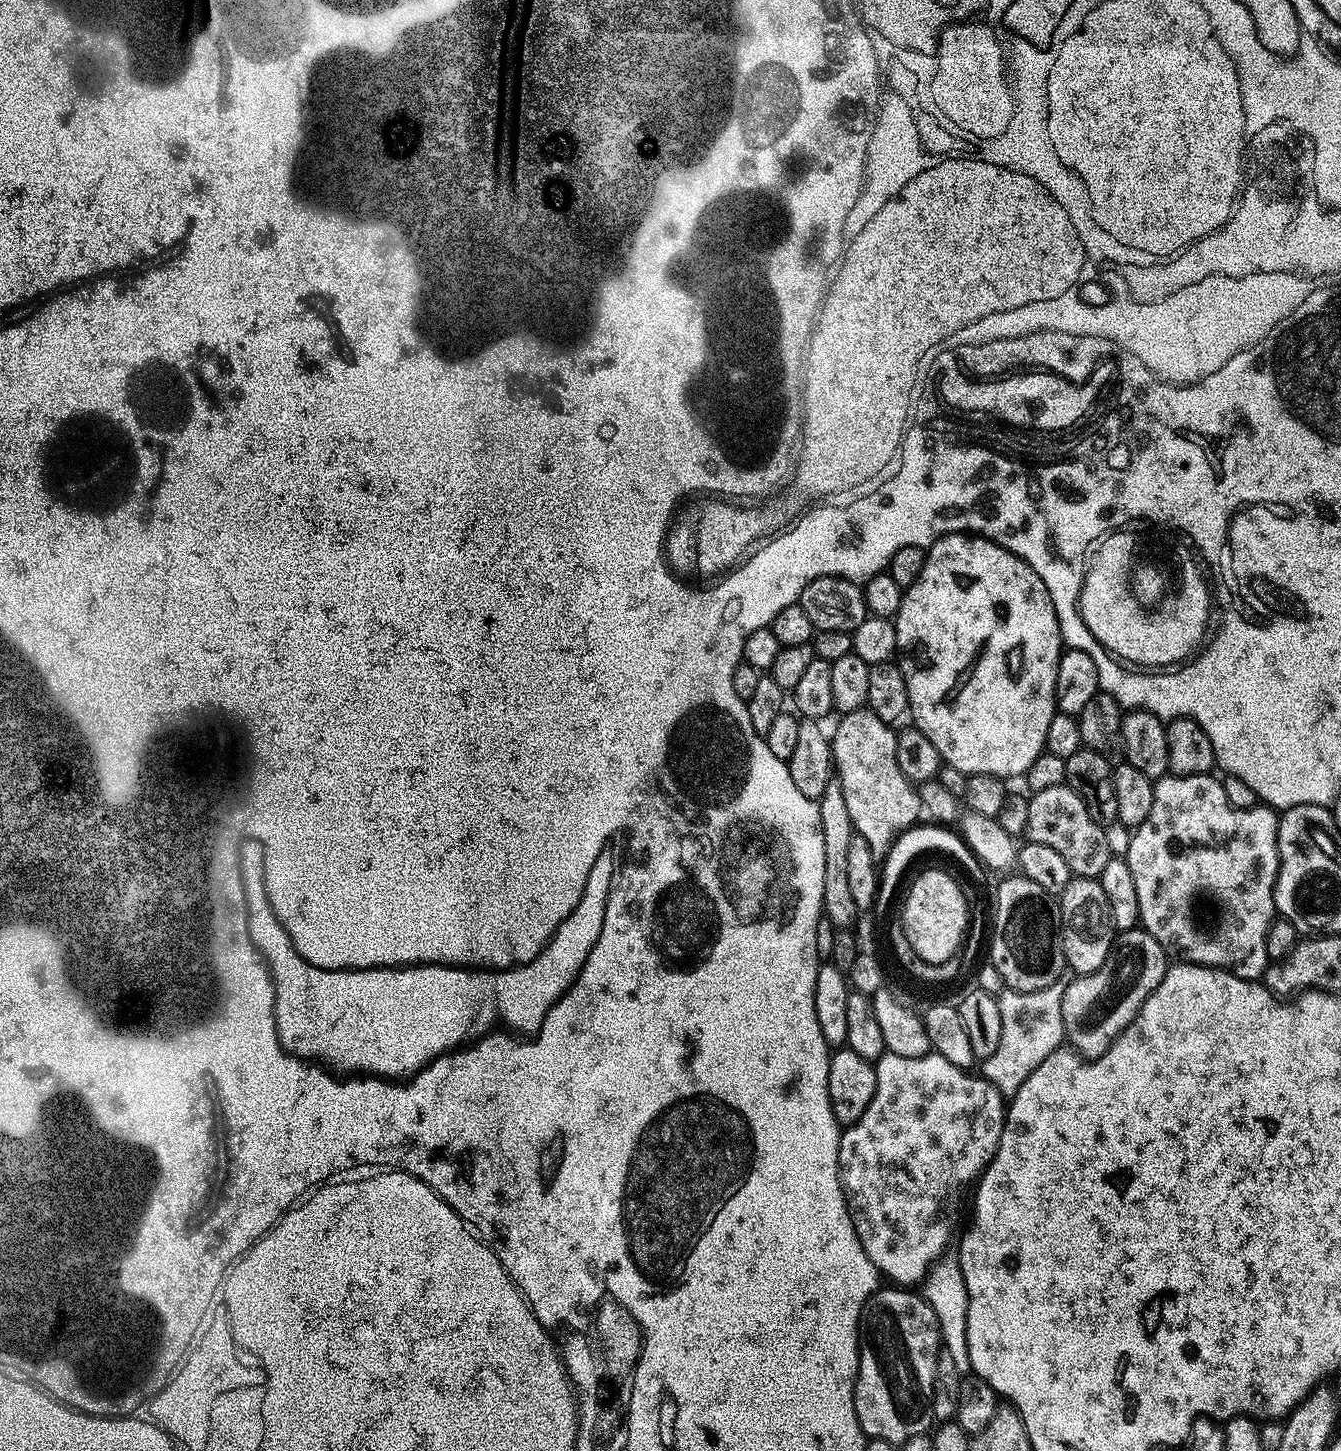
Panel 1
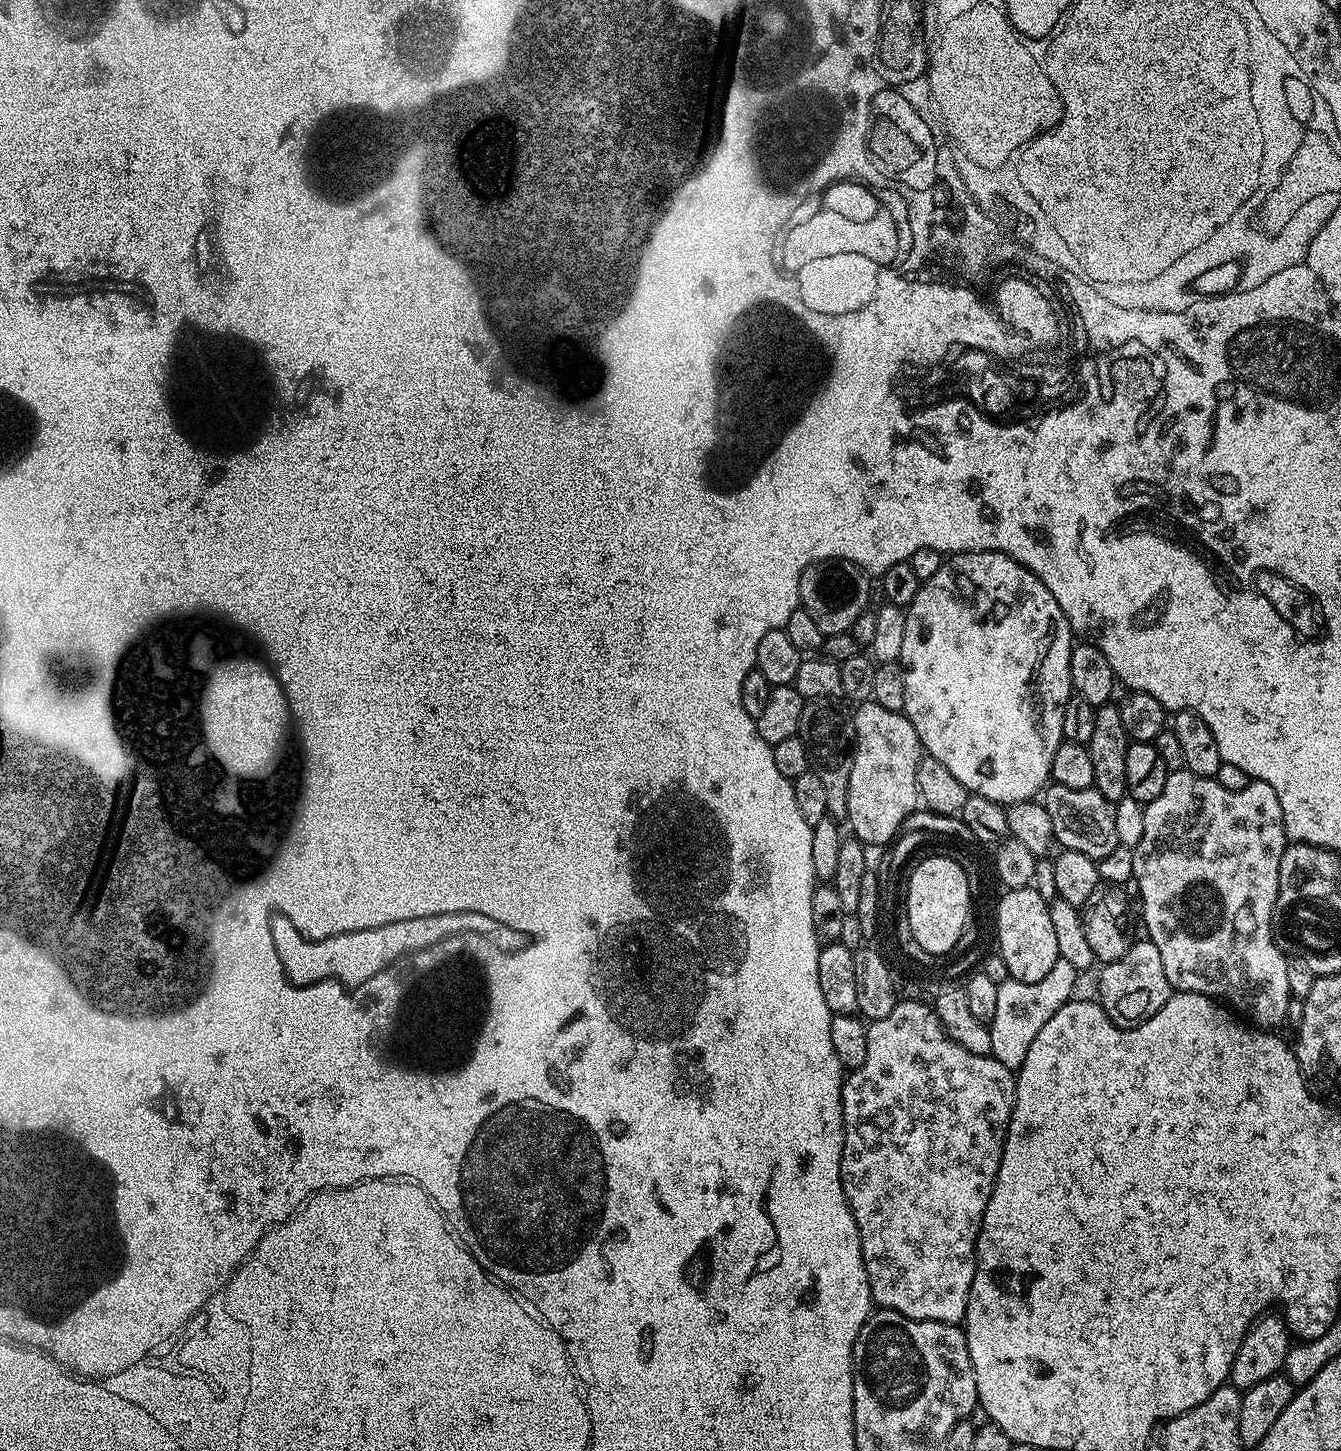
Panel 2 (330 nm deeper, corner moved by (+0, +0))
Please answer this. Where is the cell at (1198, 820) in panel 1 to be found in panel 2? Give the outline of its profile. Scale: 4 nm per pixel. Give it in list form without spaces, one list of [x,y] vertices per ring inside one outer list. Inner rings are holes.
[[[1187,770],[1169,771],[1166,782],[1162,786],[1162,792],[1149,804],[1144,805],[1146,827],[1142,830],[1141,841],[1138,842],[1136,848],[1132,849],[1134,862],[1132,880],[1137,890],[1140,891],[1141,902],[1144,903],[1144,928],[1148,931],[1145,932],[1147,939],[1152,940],[1154,946],[1158,946],[1158,954],[1162,954],[1162,967],[1166,970],[1168,985],[1177,992],[1201,992],[1204,996],[1213,997],[1231,1006],[1237,1013],[1245,1012],[1245,1014],[1240,1014],[1247,1017],[1253,1025],[1264,1030],[1276,1030],[1279,1029],[1278,1026],[1283,1020],[1289,1019],[1288,1002],[1293,995],[1292,984],[1288,981],[1289,957],[1278,947],[1276,939],[1272,937],[1272,911],[1278,898],[1280,863],[1286,847],[1282,806],[1278,806],[1276,791],[1260,780],[1248,782],[1241,792],[1235,792],[1234,789],[1219,784],[1220,782],[1216,778],[1195,776]]]

